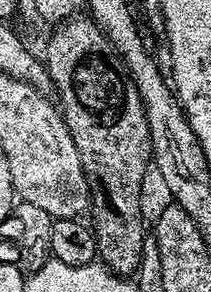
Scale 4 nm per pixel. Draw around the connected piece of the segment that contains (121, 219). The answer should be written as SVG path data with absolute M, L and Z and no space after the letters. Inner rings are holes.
M74 16L54 29L57 31L50 36L45 46L43 61L52 87L55 90L57 88L57 94L61 97L59 109L75 140L75 148L79 148L79 160L89 181L93 214L91 225L97 241L97 257L114 274L133 276L141 263L143 244L147 237L145 218L141 215L141 185L153 161L151 128L147 124L147 112L143 108L139 88L125 67L125 61L118 56L92 17L81 17Z

